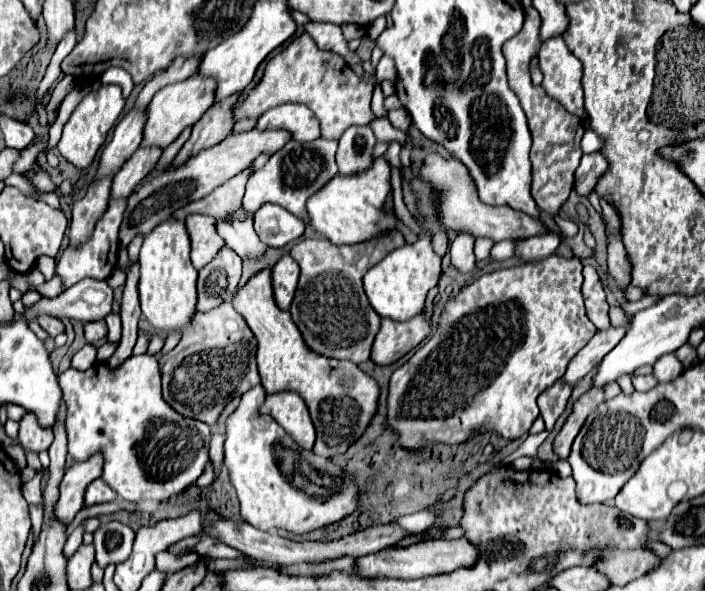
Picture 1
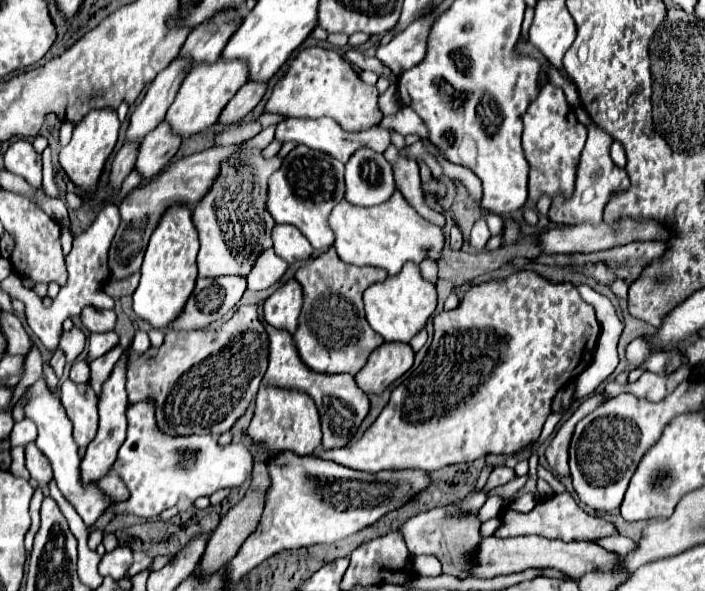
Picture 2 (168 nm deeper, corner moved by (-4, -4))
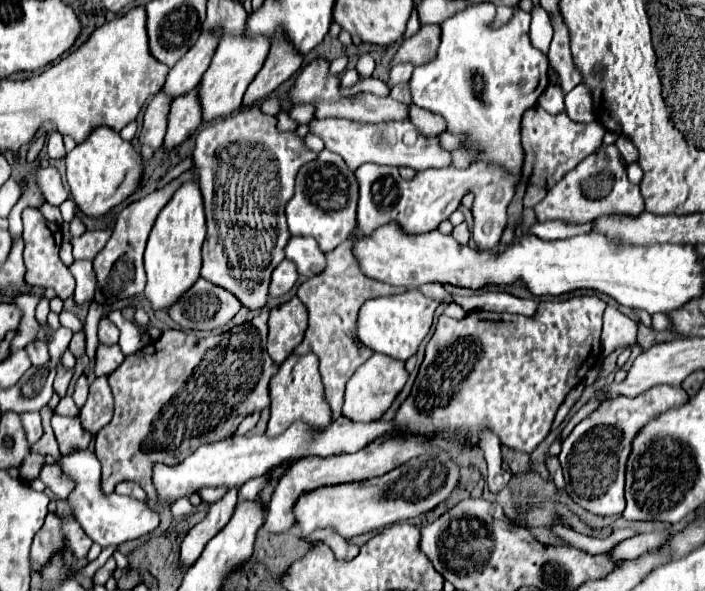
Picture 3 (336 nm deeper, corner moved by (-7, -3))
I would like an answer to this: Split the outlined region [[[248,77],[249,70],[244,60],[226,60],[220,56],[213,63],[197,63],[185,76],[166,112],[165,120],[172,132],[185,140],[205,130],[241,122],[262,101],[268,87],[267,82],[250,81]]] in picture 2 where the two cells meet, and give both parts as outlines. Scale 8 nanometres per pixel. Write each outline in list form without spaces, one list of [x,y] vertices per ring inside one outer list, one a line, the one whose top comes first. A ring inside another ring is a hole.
[[[220,56],[213,63],[201,62],[191,68],[181,83],[172,105],[166,112],[166,122],[175,135],[185,140],[194,134],[218,127],[219,117],[236,92],[249,81],[249,70],[244,60],[226,60]]]
[[[248,81],[236,92],[219,117],[218,127],[237,124],[254,109],[266,93],[267,82]]]

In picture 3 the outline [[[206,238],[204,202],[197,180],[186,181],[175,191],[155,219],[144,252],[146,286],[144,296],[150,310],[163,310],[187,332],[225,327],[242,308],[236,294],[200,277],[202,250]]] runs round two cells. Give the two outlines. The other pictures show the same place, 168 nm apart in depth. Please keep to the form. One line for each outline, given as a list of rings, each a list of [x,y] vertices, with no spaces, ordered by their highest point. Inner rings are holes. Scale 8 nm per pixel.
[[[197,180],[186,181],[175,191],[170,202],[166,204],[155,219],[149,233],[144,252],[146,286],[144,296],[150,304],[150,310],[169,311],[172,304],[178,302],[201,273],[202,250],[206,238],[206,218],[204,202]]]
[[[199,277],[197,282],[187,292],[183,293],[178,302],[172,304],[166,313],[178,326],[187,328],[187,332],[198,330],[201,333],[202,330],[215,330],[215,328],[225,327],[239,312],[240,308],[242,308],[242,304],[236,294]]]

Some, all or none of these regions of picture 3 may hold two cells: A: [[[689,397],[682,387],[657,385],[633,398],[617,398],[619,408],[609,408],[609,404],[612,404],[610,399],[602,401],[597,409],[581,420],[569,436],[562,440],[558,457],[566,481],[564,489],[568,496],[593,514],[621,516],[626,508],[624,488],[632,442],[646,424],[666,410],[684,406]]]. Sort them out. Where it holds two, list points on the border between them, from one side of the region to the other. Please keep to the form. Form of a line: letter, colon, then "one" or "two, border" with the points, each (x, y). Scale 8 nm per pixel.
A: one

